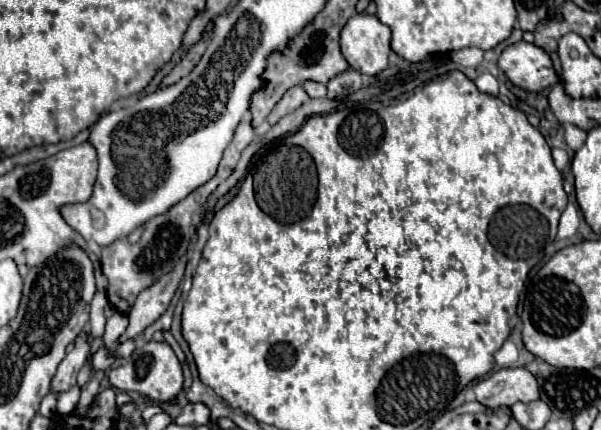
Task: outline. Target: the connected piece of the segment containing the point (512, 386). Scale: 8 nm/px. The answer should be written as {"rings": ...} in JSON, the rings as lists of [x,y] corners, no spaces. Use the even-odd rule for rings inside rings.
{"rings":[[[509,367],[499,369],[493,375],[479,379],[475,385],[475,395],[479,403],[487,407],[503,407],[513,405],[517,401],[529,403],[539,399],[539,385],[531,371],[525,367]]]}

